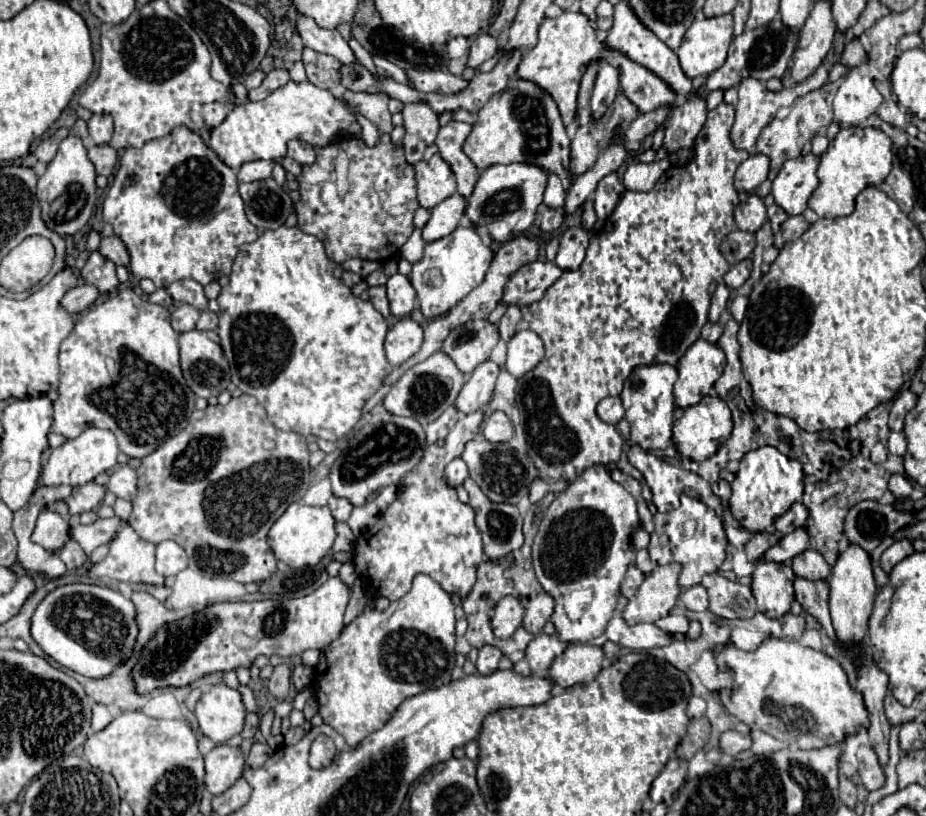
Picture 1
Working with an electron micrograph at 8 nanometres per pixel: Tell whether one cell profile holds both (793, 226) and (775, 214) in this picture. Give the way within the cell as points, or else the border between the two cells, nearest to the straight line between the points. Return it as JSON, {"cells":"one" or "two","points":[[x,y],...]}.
{"cells":"two","points":[[774,234],[776,234],[780,230],[782,223],[784,223],[784,221],[786,221],[786,219],[789,216]]}

